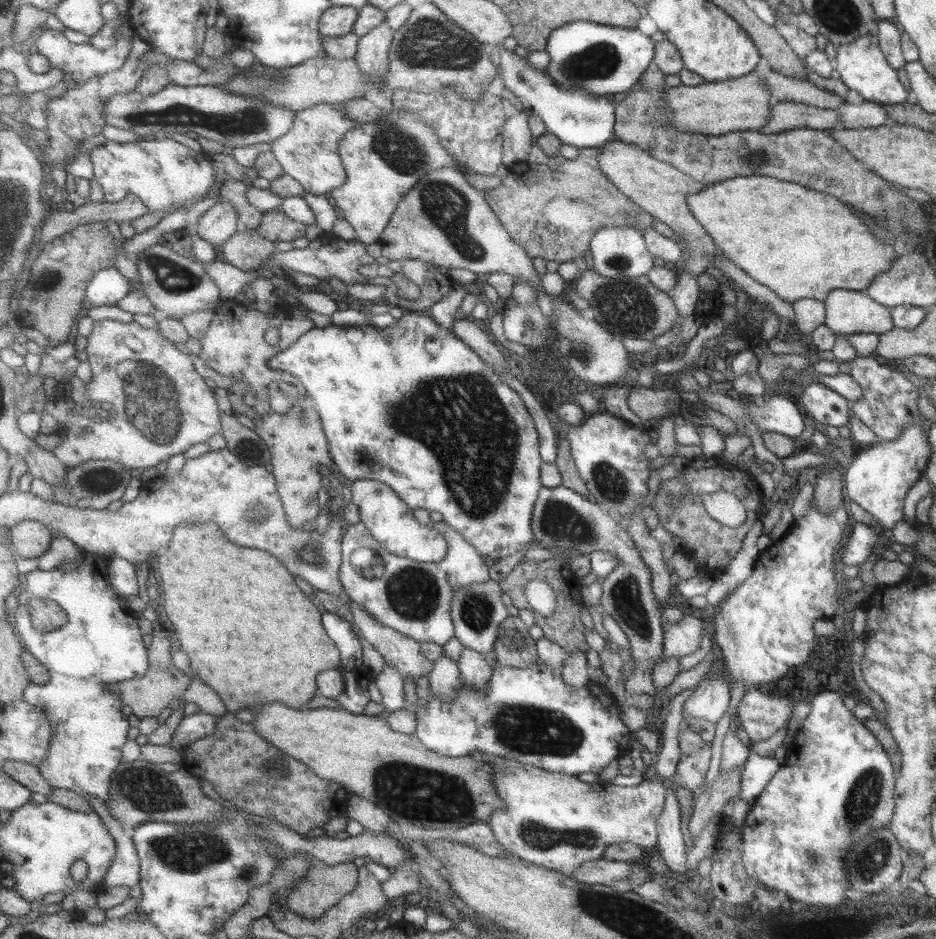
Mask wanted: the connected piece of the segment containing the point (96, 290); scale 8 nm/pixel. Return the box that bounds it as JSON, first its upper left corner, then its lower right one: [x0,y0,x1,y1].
[87,266,130,306]

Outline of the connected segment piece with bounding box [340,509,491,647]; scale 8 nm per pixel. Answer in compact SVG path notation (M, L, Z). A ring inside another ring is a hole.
M417 509L414 513L419 522L445 533L449 550L442 562L421 563L411 558L392 554L386 550L382 542L374 537L367 525L360 521L350 525L349 530L344 534L342 544L344 562L340 575L347 595L369 611L383 625L390 626L419 642L434 642L444 647L452 638L456 637L456 626L451 616L455 591L467 584L491 580L489 566L479 549L472 546L455 527L447 524L444 520L435 522L431 518L431 511ZM361 546L370 548L383 559L385 572L381 577L369 579L353 574L351 556Z

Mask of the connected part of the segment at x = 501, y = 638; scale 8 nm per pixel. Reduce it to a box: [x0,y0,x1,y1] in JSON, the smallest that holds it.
[494,615,539,668]

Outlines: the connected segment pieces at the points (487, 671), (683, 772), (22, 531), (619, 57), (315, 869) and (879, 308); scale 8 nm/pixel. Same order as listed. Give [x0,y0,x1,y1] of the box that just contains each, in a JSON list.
[[458,647,495,692],[677,740,711,792],[11,520,51,559],[545,22,654,95],[286,859,360,919],[823,289,894,334]]

